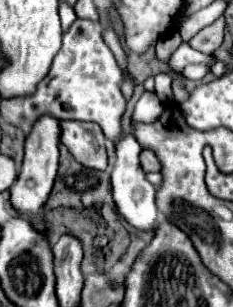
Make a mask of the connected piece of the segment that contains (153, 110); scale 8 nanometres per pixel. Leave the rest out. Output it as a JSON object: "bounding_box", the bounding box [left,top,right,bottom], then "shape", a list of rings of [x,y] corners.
{"bounding_box":[132,91,162,123],"shape":[[[144,91],[142,97],[136,103],[136,109],[134,109],[132,119],[142,121],[142,123],[152,123],[152,121],[156,121],[160,117],[160,113],[162,113],[162,103],[156,97],[156,93]]]}

